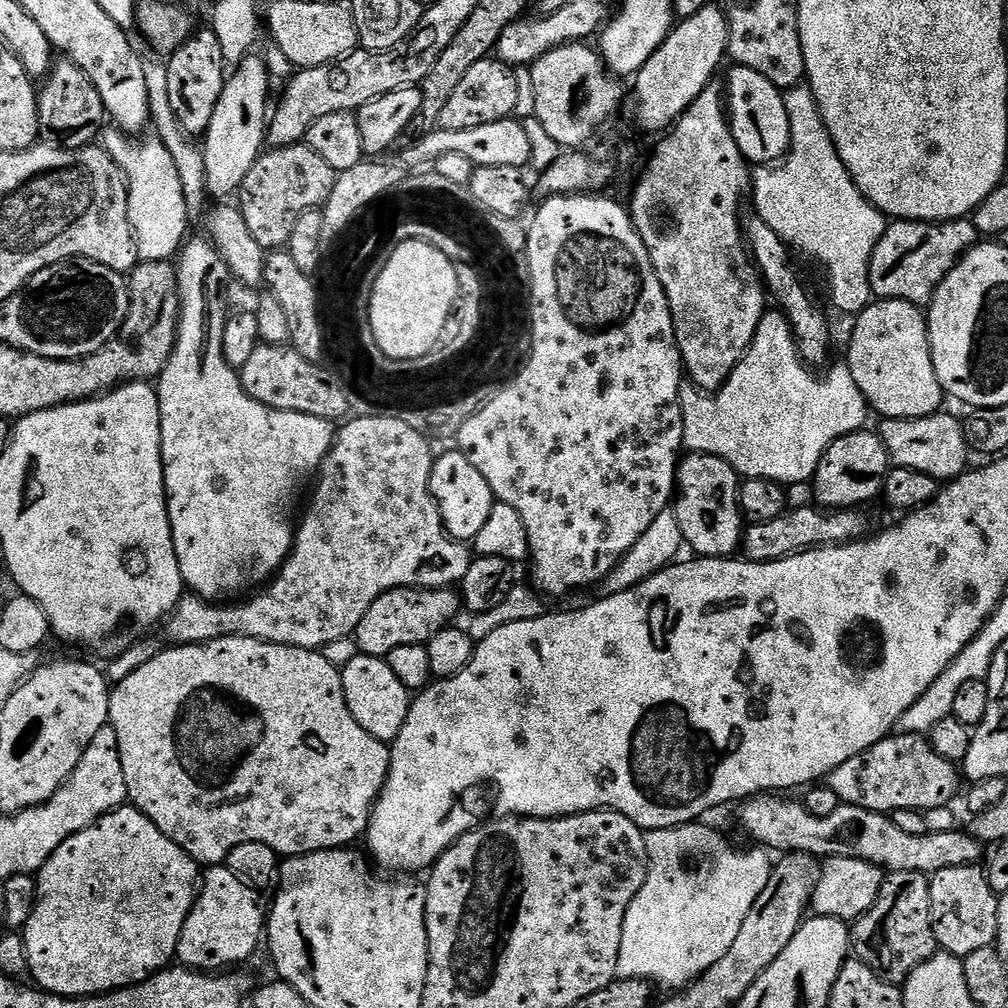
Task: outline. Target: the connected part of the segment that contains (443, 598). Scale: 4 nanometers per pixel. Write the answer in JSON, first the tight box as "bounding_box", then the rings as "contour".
{"bounding_box":[354,588,462,658],"contour":[[[395,588],[382,594],[362,614],[354,633],[357,649],[365,656],[387,658],[394,646],[427,645],[434,634],[449,627],[462,612],[462,597],[452,588]]]}

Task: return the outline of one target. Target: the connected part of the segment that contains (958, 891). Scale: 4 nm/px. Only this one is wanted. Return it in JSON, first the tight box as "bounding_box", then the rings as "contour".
{"bounding_box":[930,864,1000,957],"contour":[[[967,864],[931,873],[930,902],[932,925],[937,945],[958,957],[974,954],[974,950],[991,948],[998,934],[1000,896],[990,886],[983,867]]]}

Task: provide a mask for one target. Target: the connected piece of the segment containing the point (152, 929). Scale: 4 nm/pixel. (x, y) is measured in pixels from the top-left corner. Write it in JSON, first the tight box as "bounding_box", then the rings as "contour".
{"bounding_box":[22,806,198,998],"contour":[[[125,806],[115,808],[110,814],[98,818],[86,830],[66,838],[36,876],[36,909],[32,912],[32,917],[28,920],[28,925],[22,929],[22,935],[26,942],[26,954],[30,954],[30,966],[28,971],[31,979],[43,991],[52,993],[53,996],[70,996],[73,998],[83,998],[85,996],[99,996],[106,992],[115,992],[122,988],[130,988],[134,984],[142,984],[145,980],[152,979],[158,972],[163,972],[165,968],[173,963],[178,946],[178,938],[182,934],[182,926],[192,909],[192,903],[196,900],[198,891],[198,865],[191,860],[146,814],[142,814],[138,809]]]}

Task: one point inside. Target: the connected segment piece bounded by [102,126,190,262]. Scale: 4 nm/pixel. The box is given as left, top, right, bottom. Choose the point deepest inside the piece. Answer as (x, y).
(158, 215)

